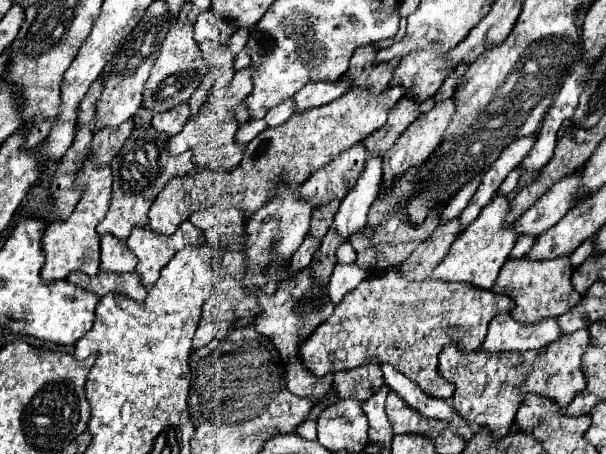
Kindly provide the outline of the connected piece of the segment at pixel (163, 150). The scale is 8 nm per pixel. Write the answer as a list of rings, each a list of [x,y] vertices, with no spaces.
[[[151,126],[147,128],[135,128],[119,154],[111,162],[111,172],[113,172],[113,198],[111,206],[107,210],[107,216],[103,222],[97,226],[97,234],[105,236],[111,234],[117,240],[127,240],[129,232],[139,226],[143,228],[147,224],[147,212],[155,200],[155,196],[161,192],[161,188],[173,180],[189,174],[193,170],[193,156],[191,152],[171,156],[167,152],[167,138],[153,130]]]

